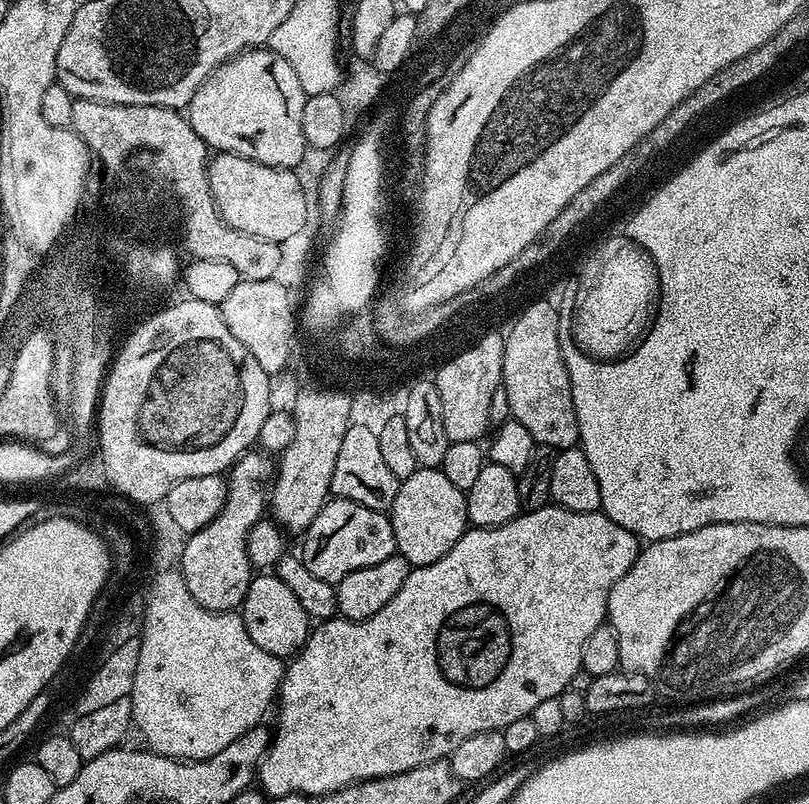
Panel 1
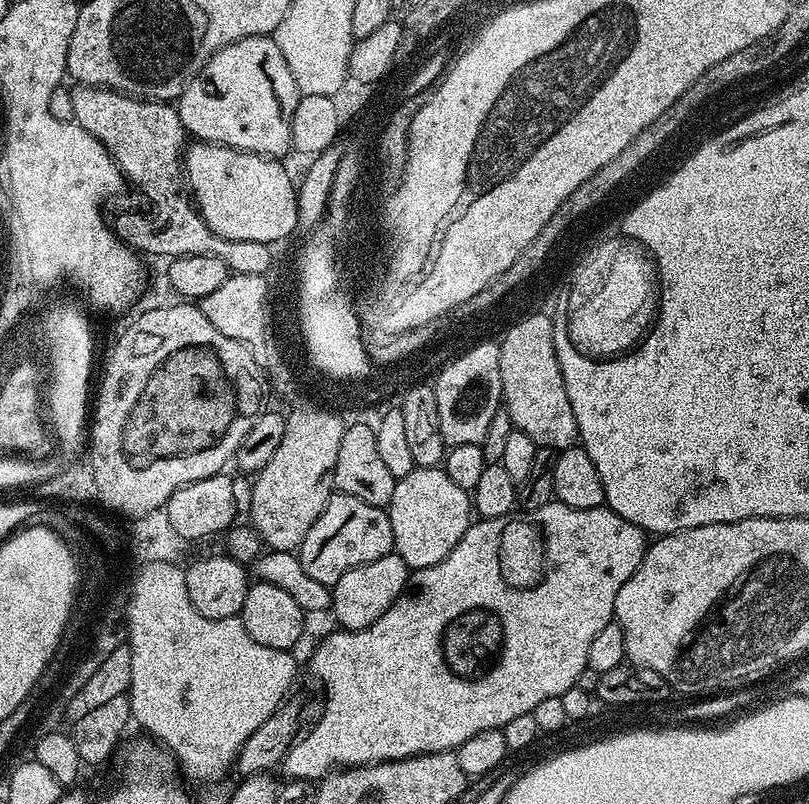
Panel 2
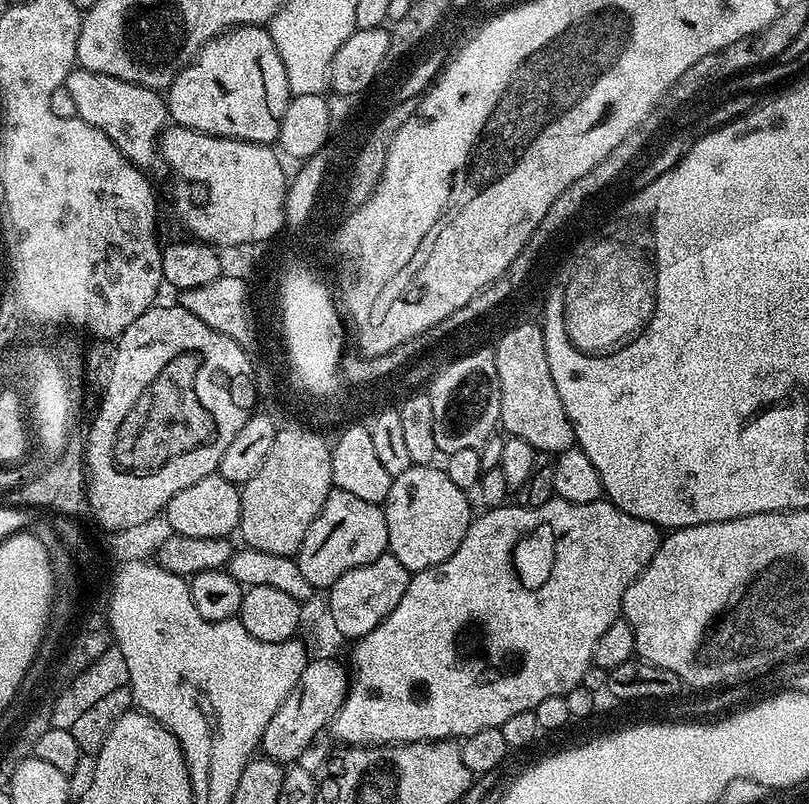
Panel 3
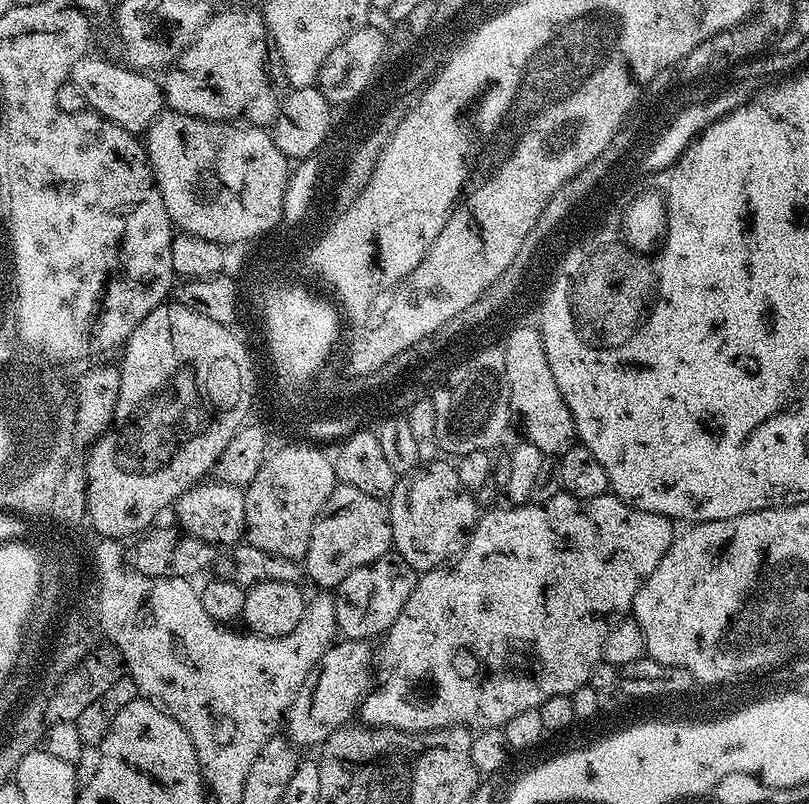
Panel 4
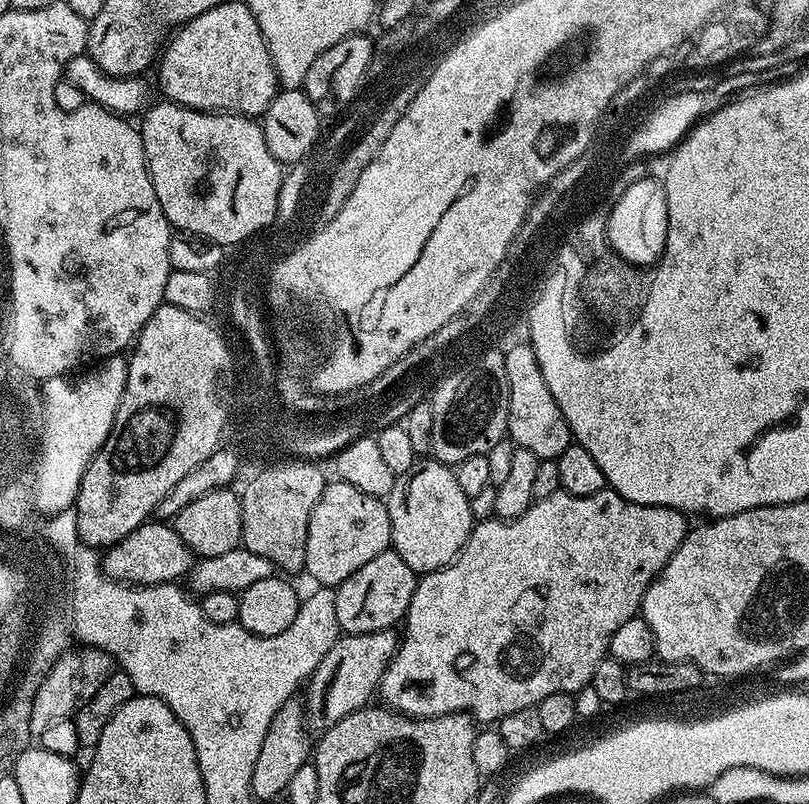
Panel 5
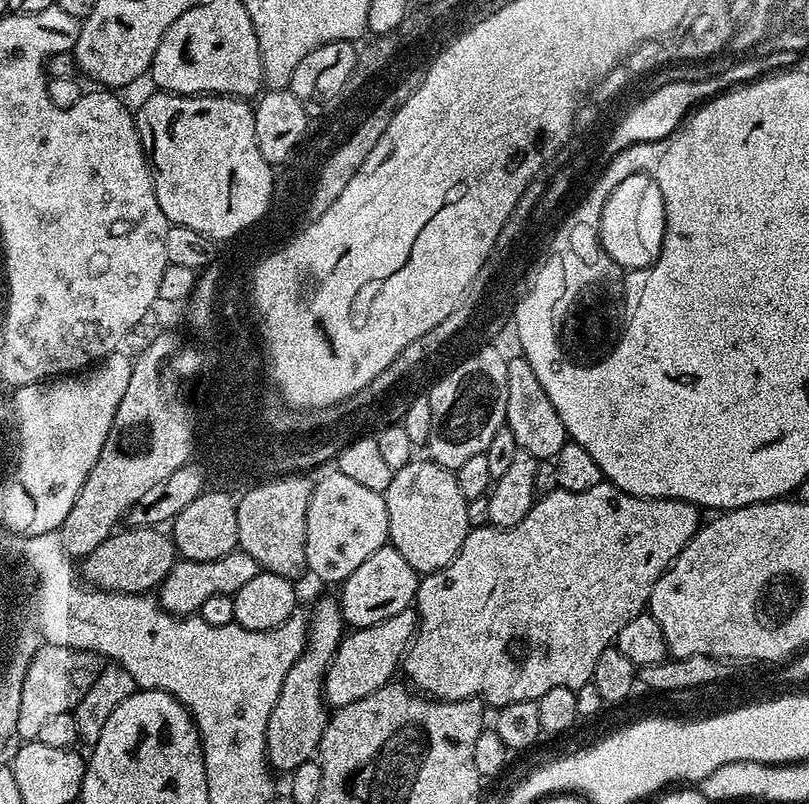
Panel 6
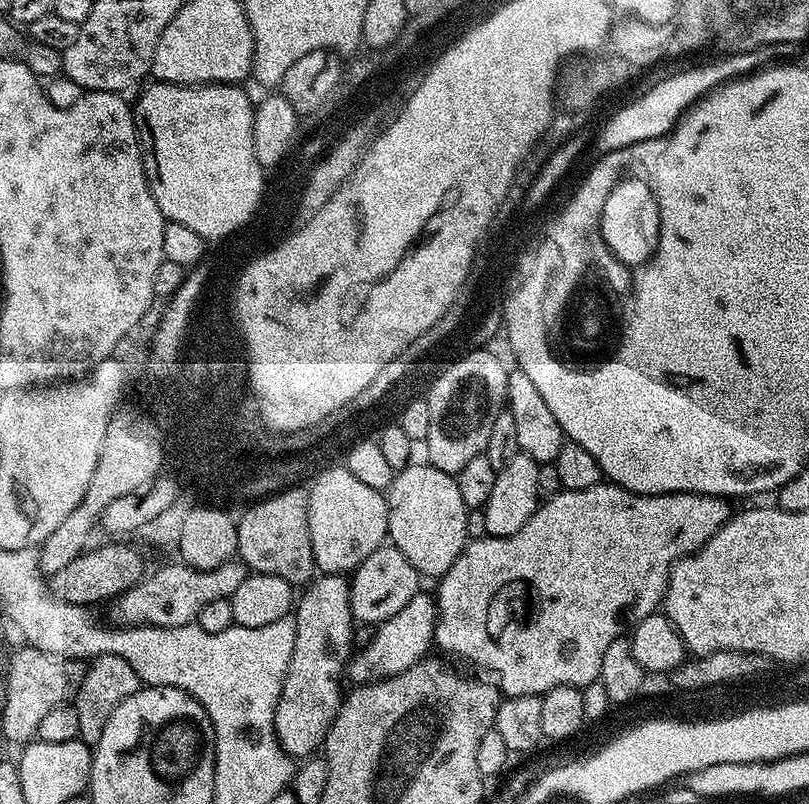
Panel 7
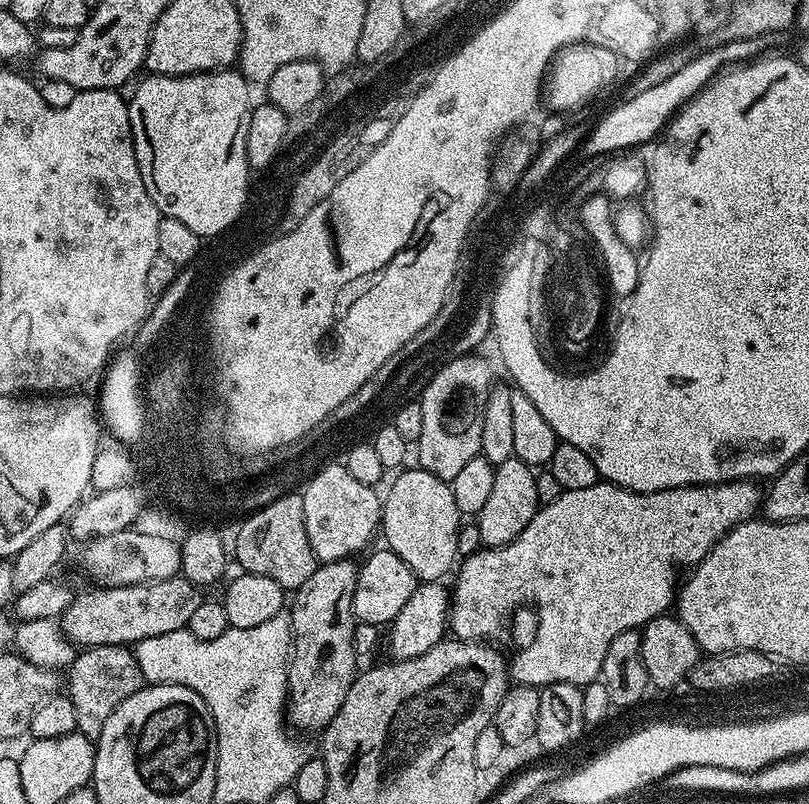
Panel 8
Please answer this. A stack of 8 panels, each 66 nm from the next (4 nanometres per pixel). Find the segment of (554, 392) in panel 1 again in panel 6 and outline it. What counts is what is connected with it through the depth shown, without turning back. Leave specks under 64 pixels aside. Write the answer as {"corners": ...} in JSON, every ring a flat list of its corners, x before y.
{"corners":[[522,358,512,360,506,376,506,426,510,434,514,434,517,449,530,454,538,462,552,460,568,440,568,432,562,426,562,418,558,418,558,410,554,410,554,402,550,402,546,390,542,390,538,374,534,374,530,364]]}

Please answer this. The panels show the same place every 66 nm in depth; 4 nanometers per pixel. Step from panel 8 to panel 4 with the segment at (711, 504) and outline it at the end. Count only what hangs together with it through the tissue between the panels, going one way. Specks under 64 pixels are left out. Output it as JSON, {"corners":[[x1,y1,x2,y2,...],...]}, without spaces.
{"corners":[[561,490,545,504,529,502,523,506,497,506,485,511,477,519,476,527,454,563,448,567,433,568,417,579,414,594,410,594,410,598,406,598,406,606,402,606,402,614,394,618,379,641,380,648,378,644,378,655,374,660,374,679,360,702,359,719,364,719,361,721,365,725,374,728,393,728,403,732,429,732,435,728,453,726,463,726,469,730,503,728,506,722,510,722,510,718,522,714,522,710,539,709,546,698,571,696,588,684,594,666,601,663,602,642,606,642,606,634,610,634,614,625,631,613,632,603,642,582,646,582,646,578,654,574,658,562,662,562,662,554,670,550,674,539,672,528,673,521,667,516,631,508,611,494,580,500]]}

